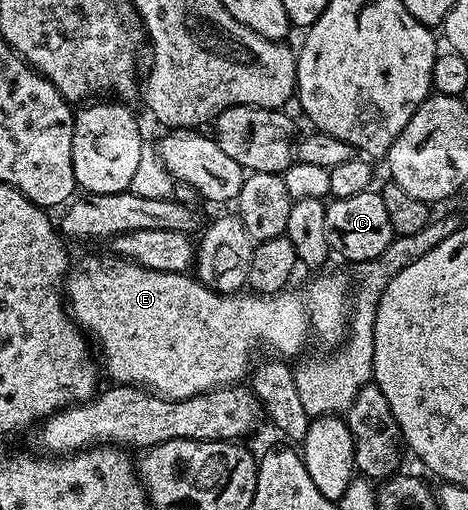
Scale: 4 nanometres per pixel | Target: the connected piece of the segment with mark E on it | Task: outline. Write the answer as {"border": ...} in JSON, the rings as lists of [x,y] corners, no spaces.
{"border":[[[108,254],[108,256],[87,256],[84,258],[83,261],[80,262],[79,265],[72,267],[67,274],[67,282],[65,285],[65,296],[66,299],[69,301],[69,311],[75,321],[76,324],[79,325],[80,328],[83,329],[84,333],[90,334],[93,337],[95,335],[94,343],[97,345],[99,343],[99,348],[103,351],[103,360],[101,356],[101,364],[102,367],[105,369],[106,375],[107,372],[109,375],[112,376],[114,383],[119,386],[127,385],[127,386],[138,386],[140,388],[146,388],[155,393],[156,396],[163,397],[164,400],[184,400],[185,398],[193,398],[194,396],[199,396],[202,392],[212,392],[215,388],[226,388],[228,386],[235,386],[240,383],[239,380],[248,375],[249,369],[252,367],[253,359],[251,360],[251,355],[255,352],[255,347],[258,346],[259,343],[268,344],[269,347],[272,348],[272,353],[278,354],[280,357],[283,358],[292,358],[291,356],[295,356],[298,354],[299,351],[302,350],[303,347],[307,344],[307,339],[311,336],[311,327],[315,327],[317,331],[320,332],[321,335],[324,336],[325,339],[328,340],[329,343],[338,345],[340,341],[344,339],[345,333],[348,331],[349,328],[349,284],[342,280],[339,276],[319,276],[316,280],[311,280],[308,282],[304,288],[295,288],[292,287],[290,290],[284,290],[282,292],[277,292],[273,296],[260,296],[258,294],[224,294],[221,292],[214,292],[213,289],[207,288],[205,285],[201,283],[194,275],[191,274],[184,274],[182,272],[162,272],[161,270],[149,270],[145,266],[141,266],[140,264],[134,264],[131,260],[124,260],[121,256],[116,256],[114,254]]]}

